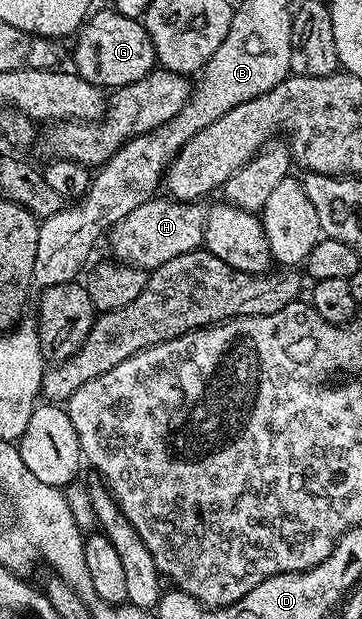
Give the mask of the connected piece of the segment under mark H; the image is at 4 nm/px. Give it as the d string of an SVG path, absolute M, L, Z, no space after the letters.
M172 199L157 200L144 201L139 207L135 207L135 211L131 211L131 215L124 217L121 222L109 230L107 242L109 241L109 249L113 252L110 254L121 264L133 265L137 269L152 271L159 268L163 263L167 263L167 259L175 259L175 255L183 255L184 253L190 253L193 249L202 248L205 239L206 206L201 203Z

